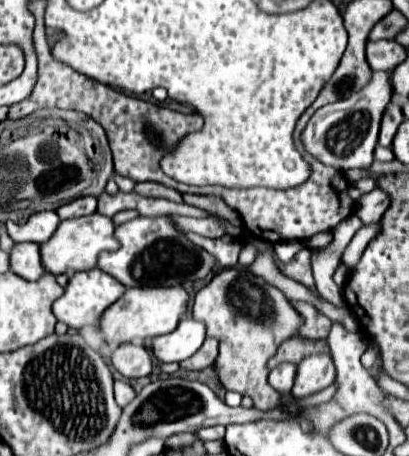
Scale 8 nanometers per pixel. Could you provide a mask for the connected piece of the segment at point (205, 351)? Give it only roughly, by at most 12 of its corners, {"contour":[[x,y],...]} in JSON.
{"contour":[[208,337],[192,359],[180,367],[202,371],[214,363],[218,341]]}

